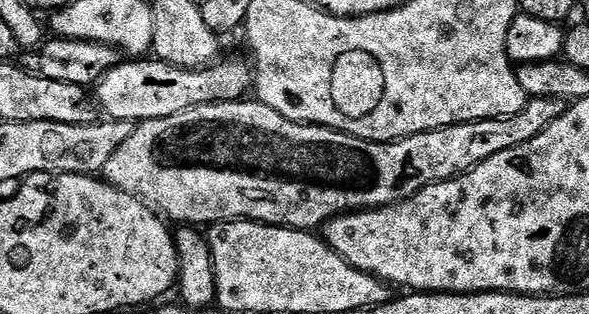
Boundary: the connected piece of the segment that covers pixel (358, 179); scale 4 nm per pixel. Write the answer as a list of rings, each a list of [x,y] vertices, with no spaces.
[[[532,97],[528,100],[524,109],[517,111],[517,115],[450,125],[437,131],[418,133],[412,137],[402,137],[399,141],[363,141],[360,137],[350,137],[348,133],[339,133],[335,129],[327,129],[324,125],[304,125],[298,121],[290,121],[285,119],[285,115],[273,111],[273,107],[264,105],[258,99],[247,100],[216,101],[209,105],[198,105],[195,109],[186,109],[177,115],[138,122],[132,128],[129,139],[125,139],[125,143],[121,143],[121,147],[117,147],[117,151],[113,151],[113,155],[109,155],[109,163],[105,163],[102,176],[110,185],[116,185],[119,189],[132,193],[143,204],[155,210],[160,217],[171,223],[210,227],[218,225],[220,221],[242,219],[244,221],[258,221],[260,225],[279,225],[282,229],[315,231],[326,225],[328,221],[339,217],[342,213],[358,213],[365,209],[384,209],[387,205],[395,205],[399,201],[408,201],[414,193],[420,193],[425,187],[436,185],[442,181],[451,181],[463,173],[470,173],[472,169],[476,169],[481,163],[485,163],[485,159],[493,159],[493,155],[501,155],[501,151],[509,151],[513,147],[521,147],[521,143],[529,143],[529,139],[537,139],[537,135],[541,135],[541,131],[545,131],[545,127],[549,127],[549,123],[556,121],[563,114],[565,108],[564,102],[557,99]]]

